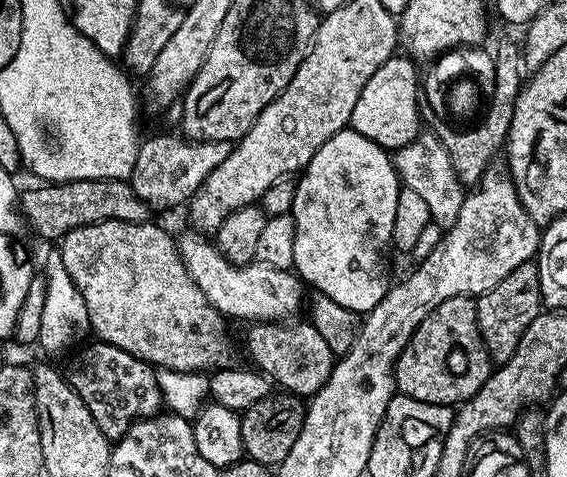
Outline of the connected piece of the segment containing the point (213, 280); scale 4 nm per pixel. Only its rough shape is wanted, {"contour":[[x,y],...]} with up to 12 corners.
{"contour":[[213,241],[176,242],[196,288],[227,319],[281,323],[303,309],[297,273],[233,266]]}

